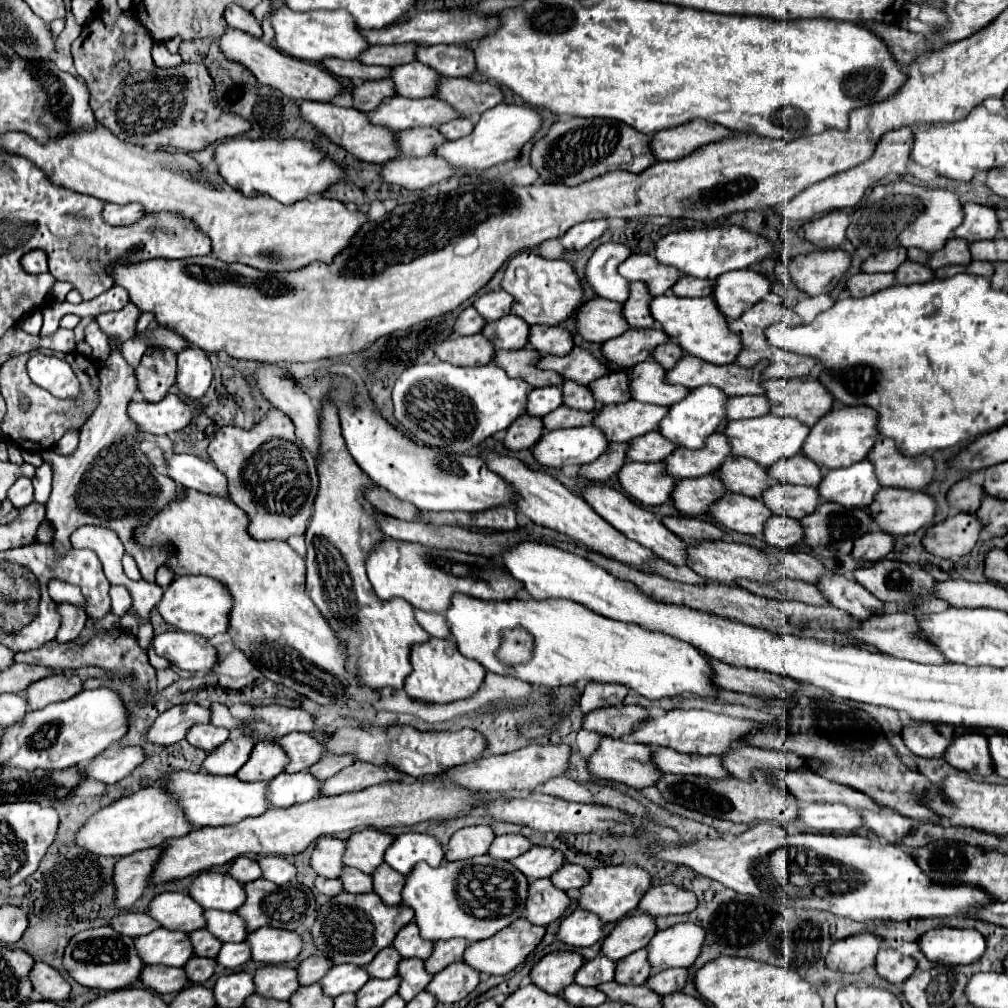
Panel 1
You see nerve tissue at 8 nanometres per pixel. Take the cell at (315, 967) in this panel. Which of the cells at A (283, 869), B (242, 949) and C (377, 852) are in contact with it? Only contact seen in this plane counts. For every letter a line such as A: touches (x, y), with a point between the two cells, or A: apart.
A: apart
B: apart
C: apart

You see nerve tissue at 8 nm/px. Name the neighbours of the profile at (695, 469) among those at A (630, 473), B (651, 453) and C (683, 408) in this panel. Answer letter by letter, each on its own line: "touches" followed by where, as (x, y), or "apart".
A: touches (667, 472)
B: touches (670, 452)
C: touches (700, 447)

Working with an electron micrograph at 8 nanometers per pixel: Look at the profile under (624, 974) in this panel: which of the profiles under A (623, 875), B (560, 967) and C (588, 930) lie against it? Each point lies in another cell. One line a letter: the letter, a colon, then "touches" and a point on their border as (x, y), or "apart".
A: apart
B: apart
C: apart

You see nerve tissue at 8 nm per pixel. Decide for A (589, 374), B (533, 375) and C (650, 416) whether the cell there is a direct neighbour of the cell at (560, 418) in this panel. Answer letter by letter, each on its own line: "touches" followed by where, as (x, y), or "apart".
A: apart
B: apart
C: touches (596, 415)

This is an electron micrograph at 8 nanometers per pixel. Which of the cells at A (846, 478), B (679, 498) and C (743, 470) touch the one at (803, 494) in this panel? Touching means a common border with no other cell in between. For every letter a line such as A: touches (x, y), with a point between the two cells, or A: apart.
A: touches (819, 493)
B: apart
C: touches (766, 489)

